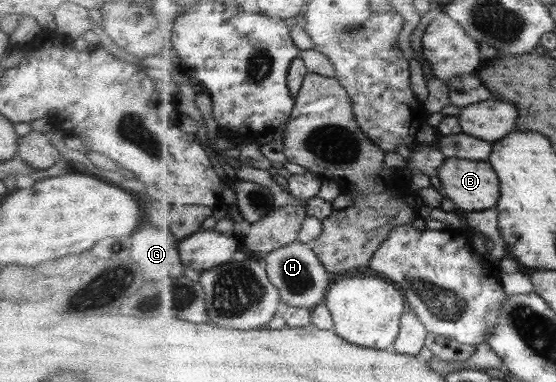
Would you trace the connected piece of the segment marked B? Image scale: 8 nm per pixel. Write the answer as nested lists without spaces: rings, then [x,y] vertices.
[[[448,157],[438,170],[437,177],[441,181],[446,197],[467,213],[497,208],[502,198],[500,179],[488,161]]]

